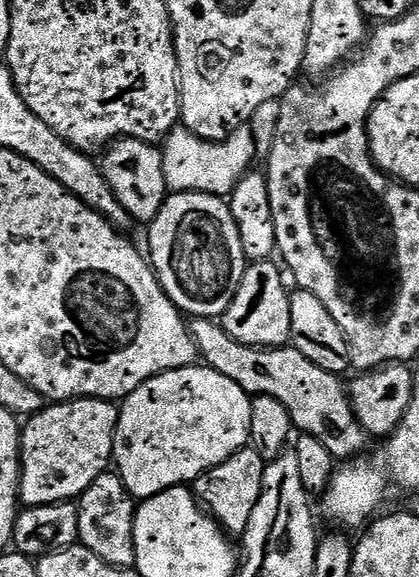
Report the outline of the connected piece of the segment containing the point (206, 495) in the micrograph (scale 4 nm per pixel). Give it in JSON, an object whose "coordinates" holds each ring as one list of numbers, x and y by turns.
{"coordinates":[[245,447,230,455,230,459,218,463,218,467,210,467,210,471,206,471,194,483,197,501,220,524,225,533,243,535,246,531,250,515,254,515,254,507,258,504,258,495,262,495,265,464,258,451]]}

